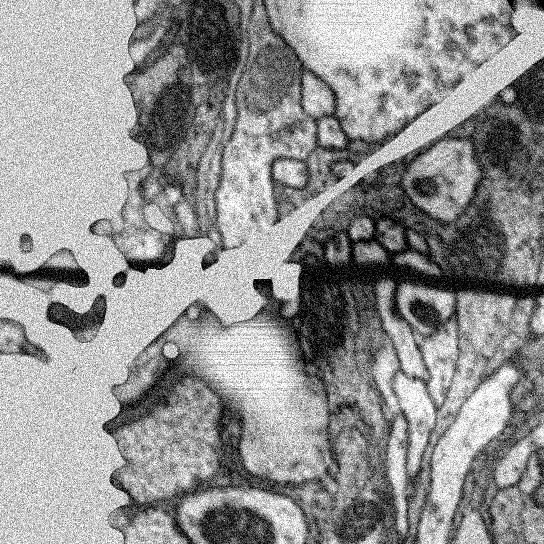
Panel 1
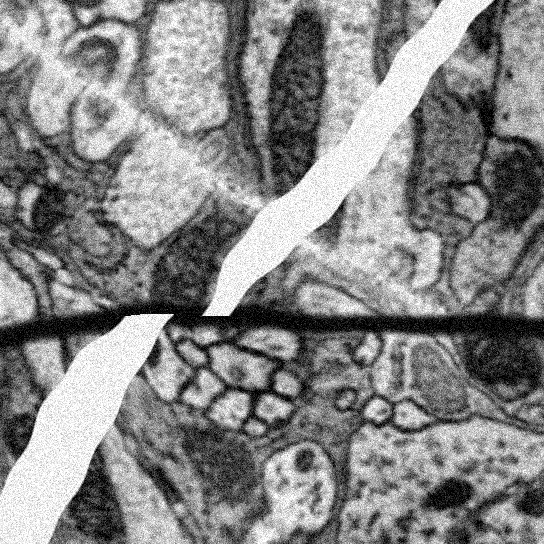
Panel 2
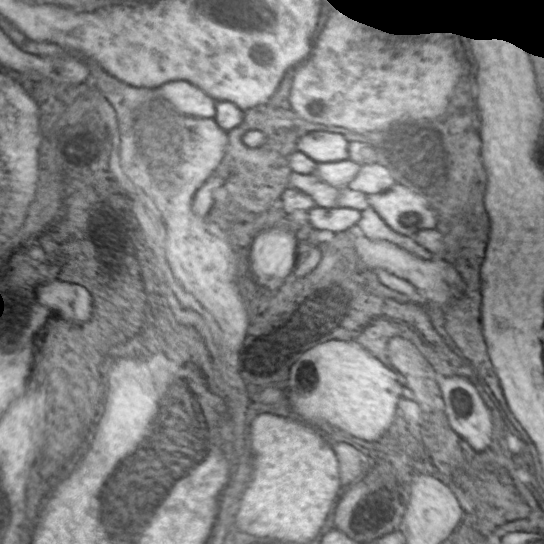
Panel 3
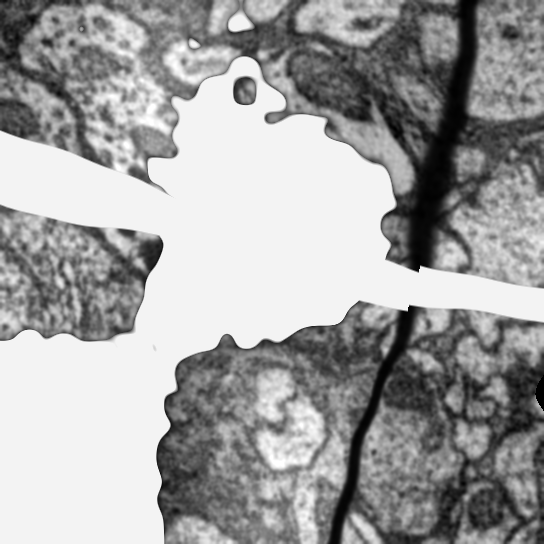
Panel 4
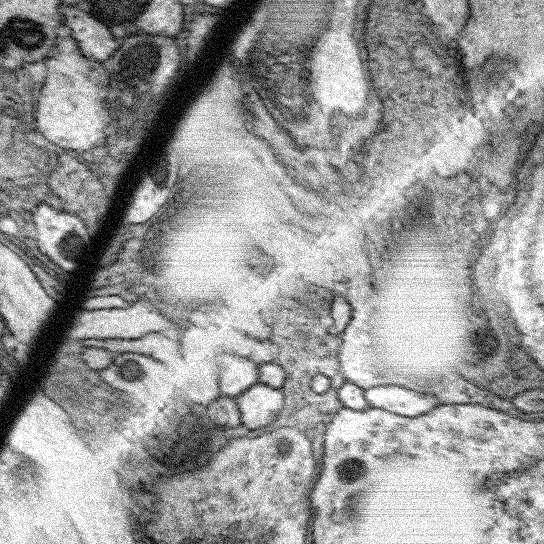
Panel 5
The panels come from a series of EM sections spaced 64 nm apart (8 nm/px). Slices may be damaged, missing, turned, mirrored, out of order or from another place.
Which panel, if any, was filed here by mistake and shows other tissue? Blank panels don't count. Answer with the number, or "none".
4

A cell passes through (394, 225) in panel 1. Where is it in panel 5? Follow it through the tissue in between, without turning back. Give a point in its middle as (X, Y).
(261, 405)

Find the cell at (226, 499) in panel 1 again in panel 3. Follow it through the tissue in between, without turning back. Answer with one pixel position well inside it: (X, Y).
(368, 509)

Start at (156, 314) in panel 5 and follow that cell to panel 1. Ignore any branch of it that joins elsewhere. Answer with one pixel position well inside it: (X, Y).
(419, 408)

